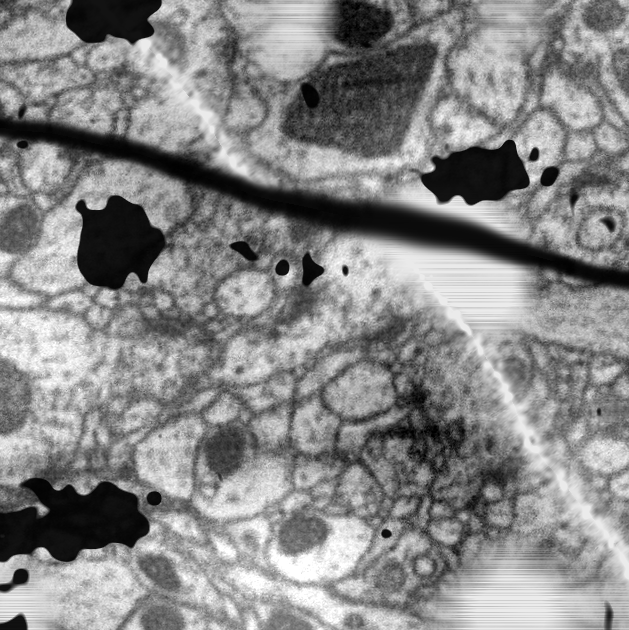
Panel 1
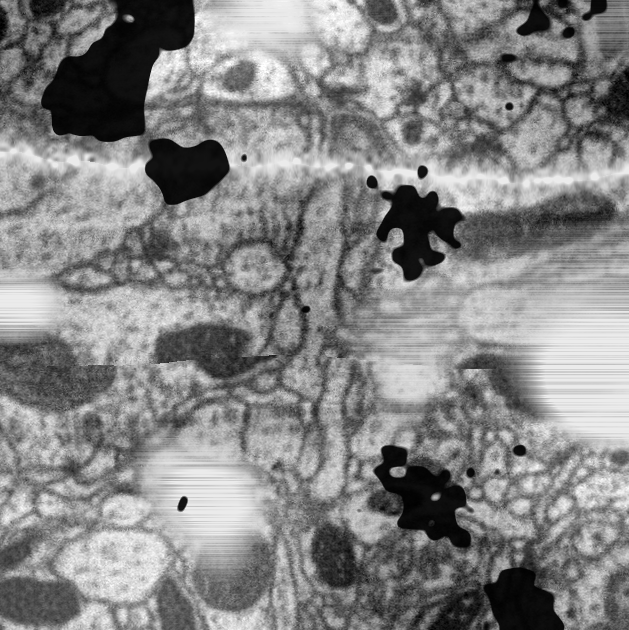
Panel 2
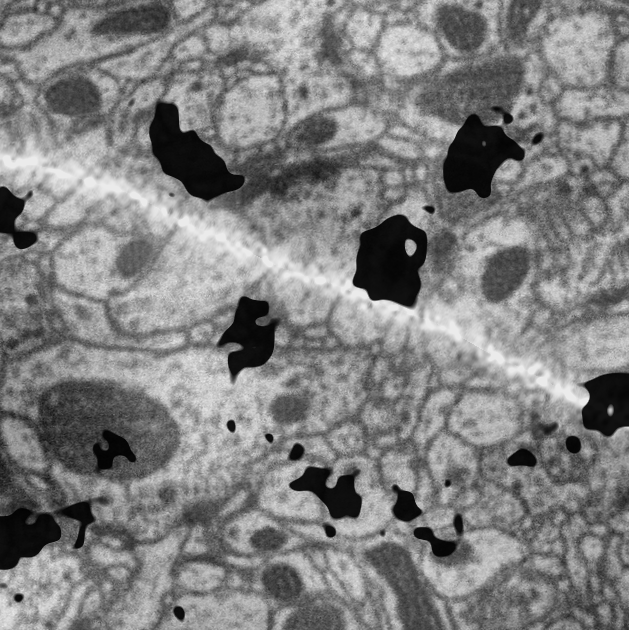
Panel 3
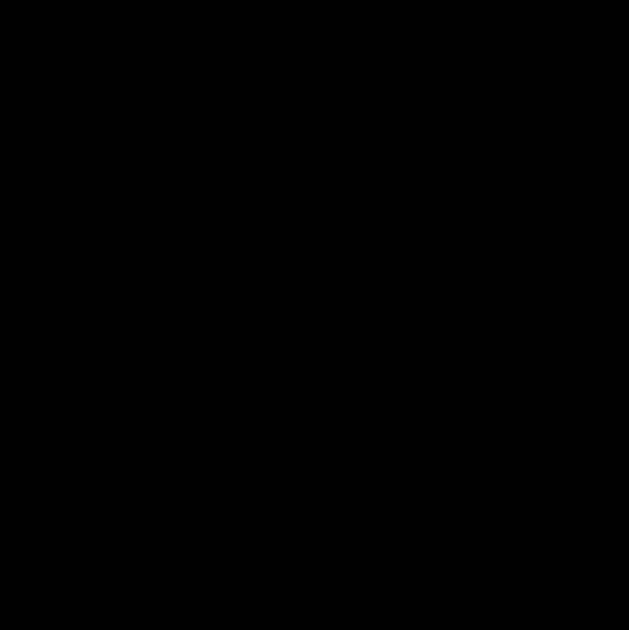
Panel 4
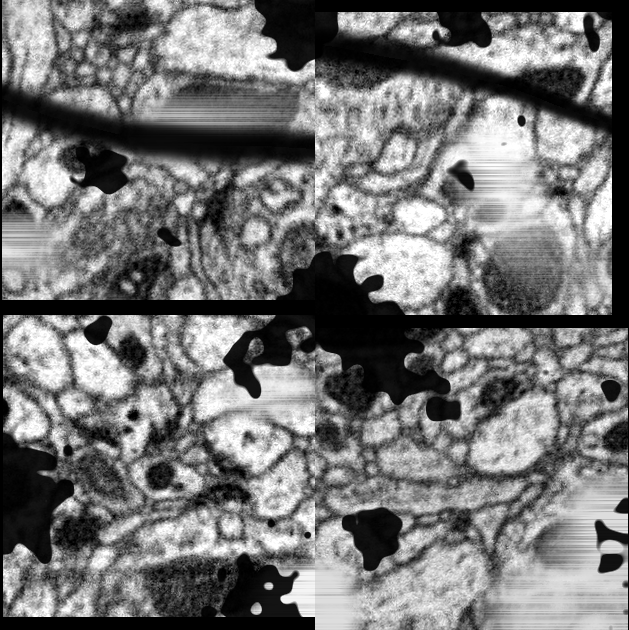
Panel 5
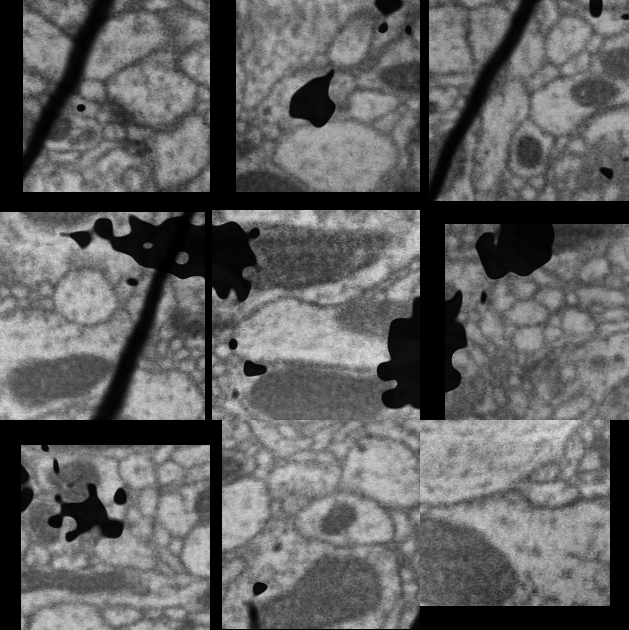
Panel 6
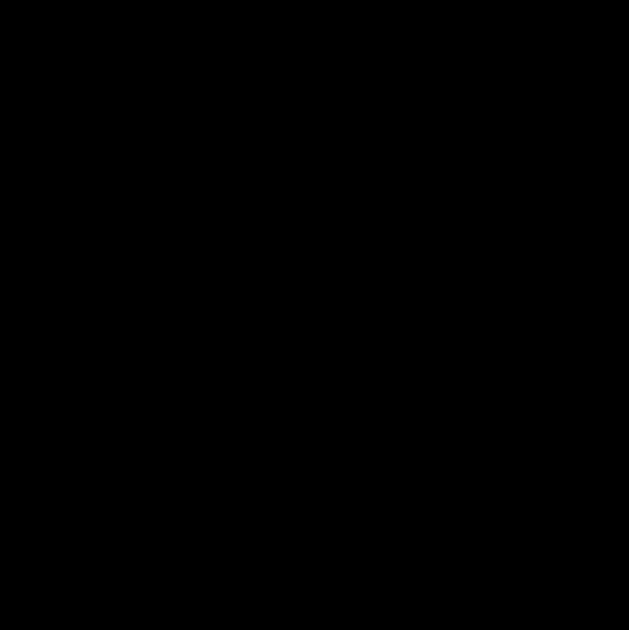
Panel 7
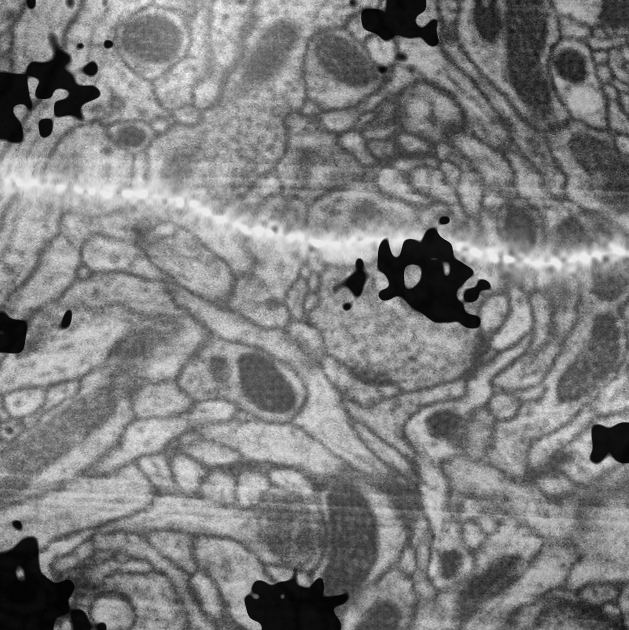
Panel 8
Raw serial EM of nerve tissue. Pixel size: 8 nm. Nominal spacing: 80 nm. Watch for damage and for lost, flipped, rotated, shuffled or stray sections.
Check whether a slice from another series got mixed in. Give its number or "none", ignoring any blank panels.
8

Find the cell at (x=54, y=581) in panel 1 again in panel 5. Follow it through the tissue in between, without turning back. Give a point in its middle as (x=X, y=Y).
(x=402, y=270)

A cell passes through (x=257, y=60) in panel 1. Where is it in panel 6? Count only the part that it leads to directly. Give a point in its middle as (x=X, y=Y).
(x=45, y=48)

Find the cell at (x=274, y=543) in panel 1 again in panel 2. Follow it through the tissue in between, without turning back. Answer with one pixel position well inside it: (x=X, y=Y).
(x=372, y=516)

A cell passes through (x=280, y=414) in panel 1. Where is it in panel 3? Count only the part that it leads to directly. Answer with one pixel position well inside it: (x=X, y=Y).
(x=397, y=464)

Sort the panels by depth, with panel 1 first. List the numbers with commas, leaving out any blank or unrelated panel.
1, 3, 2, 5, 6

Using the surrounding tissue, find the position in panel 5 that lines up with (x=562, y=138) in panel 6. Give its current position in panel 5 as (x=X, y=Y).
(x=49, y=211)

